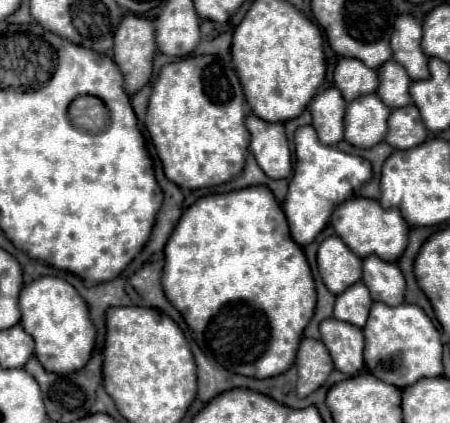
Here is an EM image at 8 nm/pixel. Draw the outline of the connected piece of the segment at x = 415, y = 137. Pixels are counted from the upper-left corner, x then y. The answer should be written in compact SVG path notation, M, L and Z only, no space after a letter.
M415 105L393 109L389 115L389 131L385 141L395 149L411 149L423 143L427 129L421 121L419 109Z

